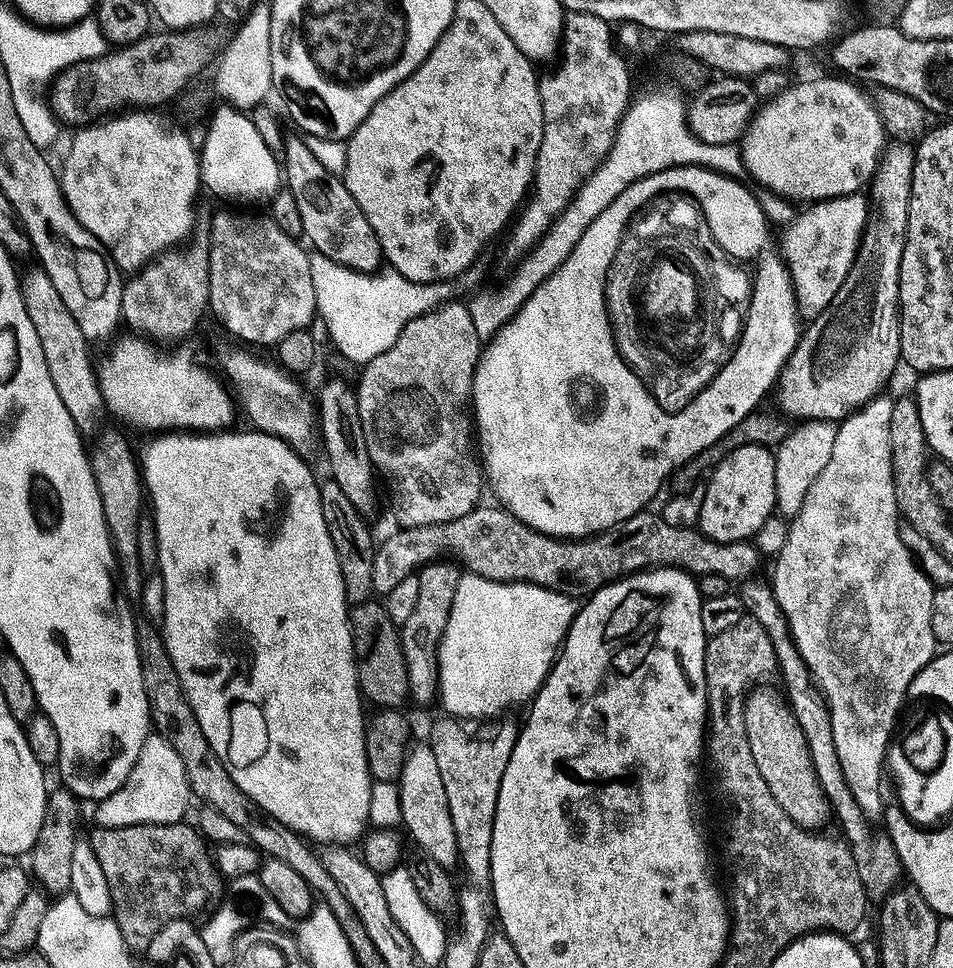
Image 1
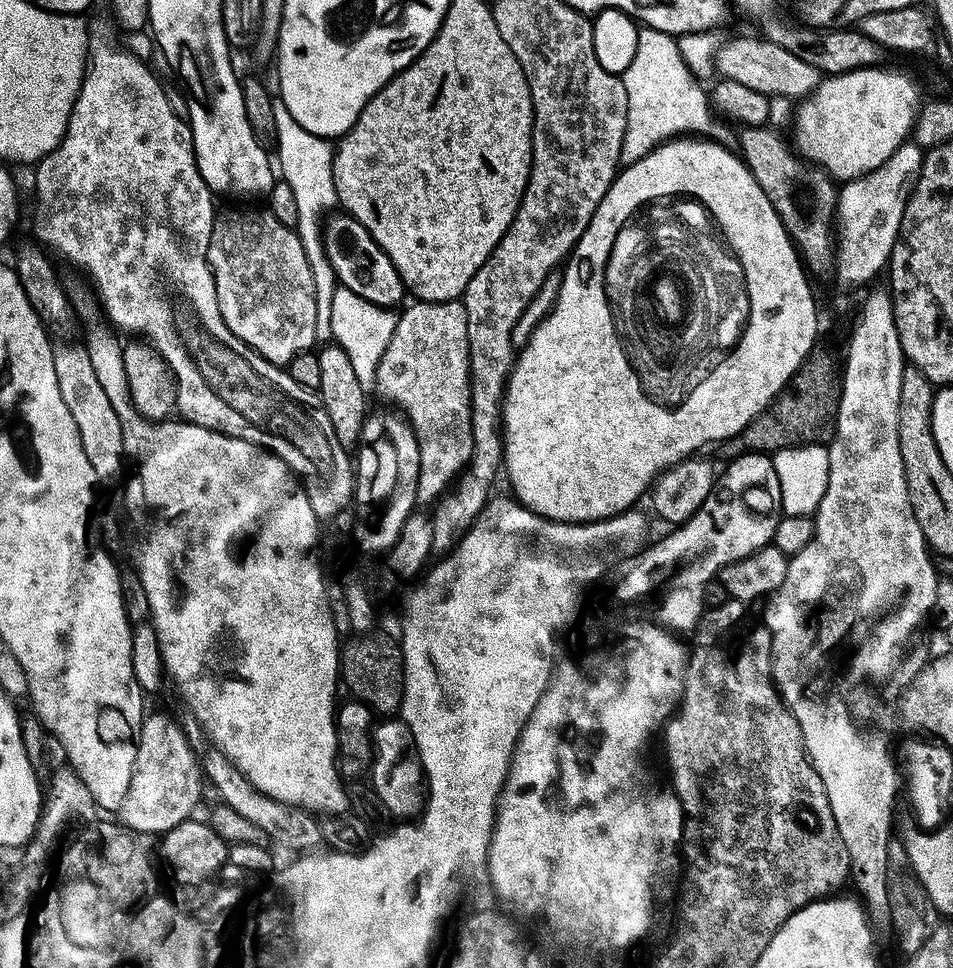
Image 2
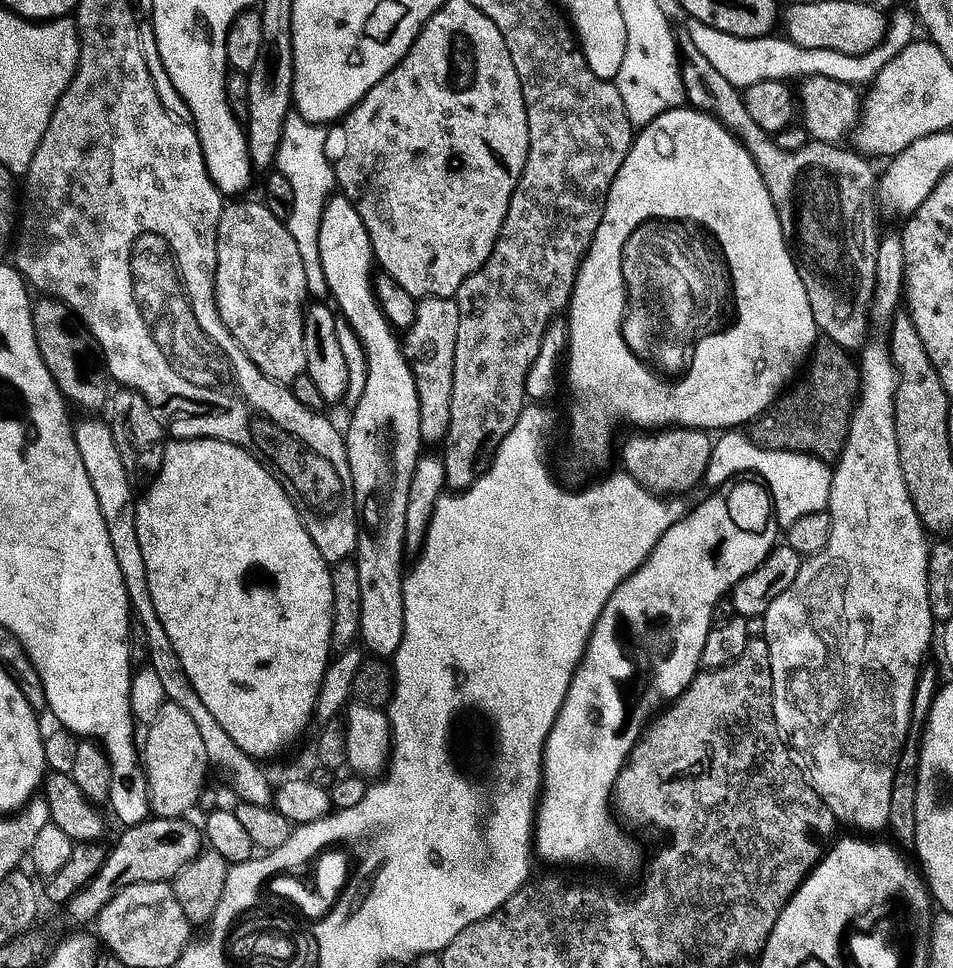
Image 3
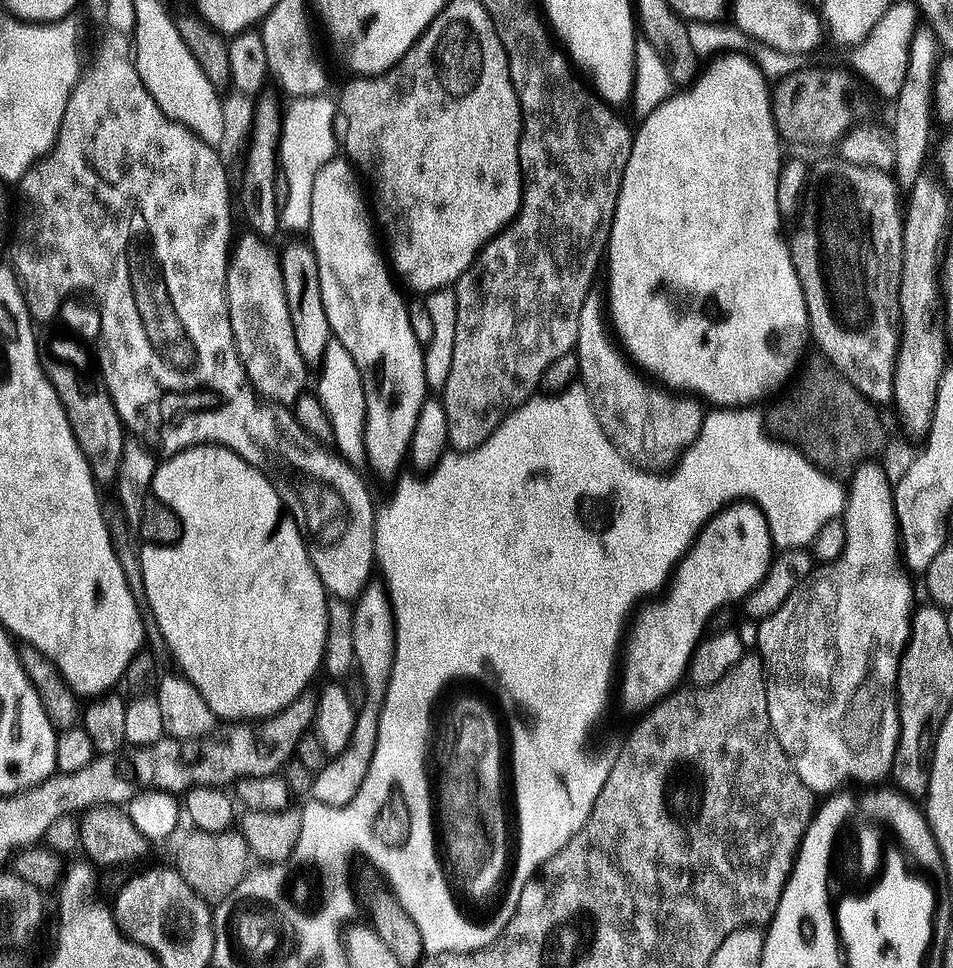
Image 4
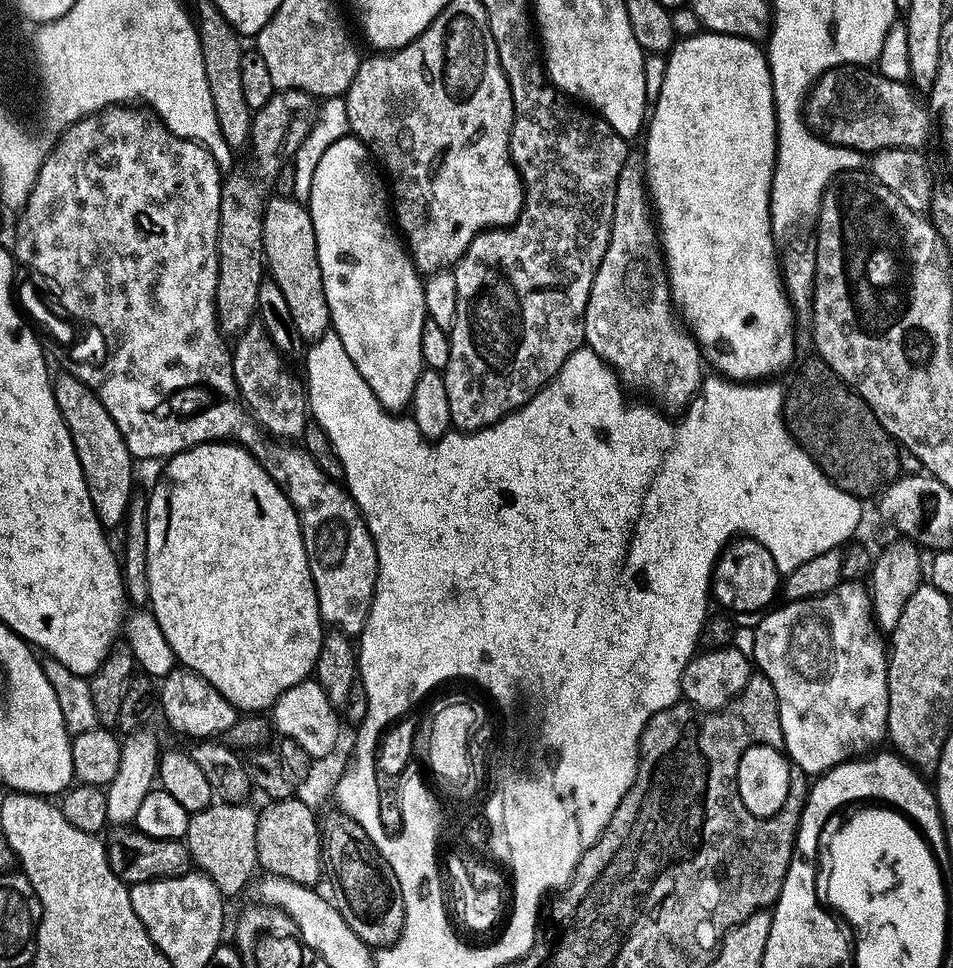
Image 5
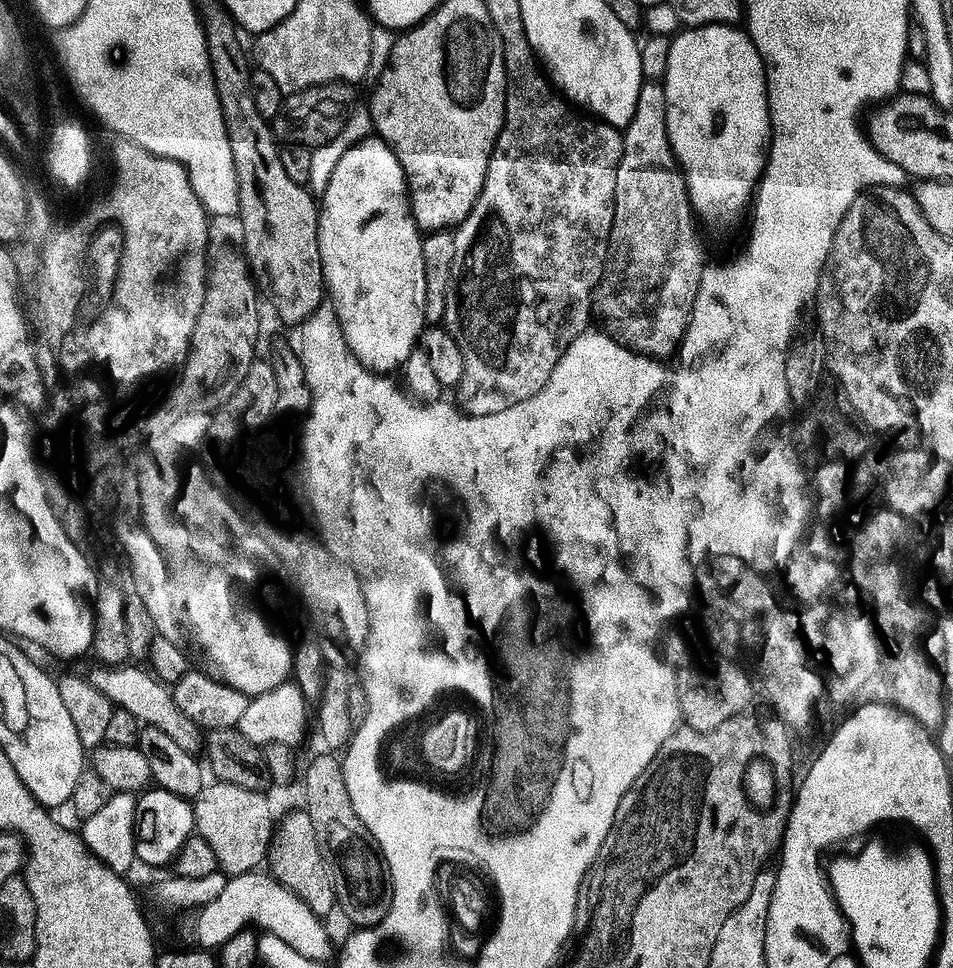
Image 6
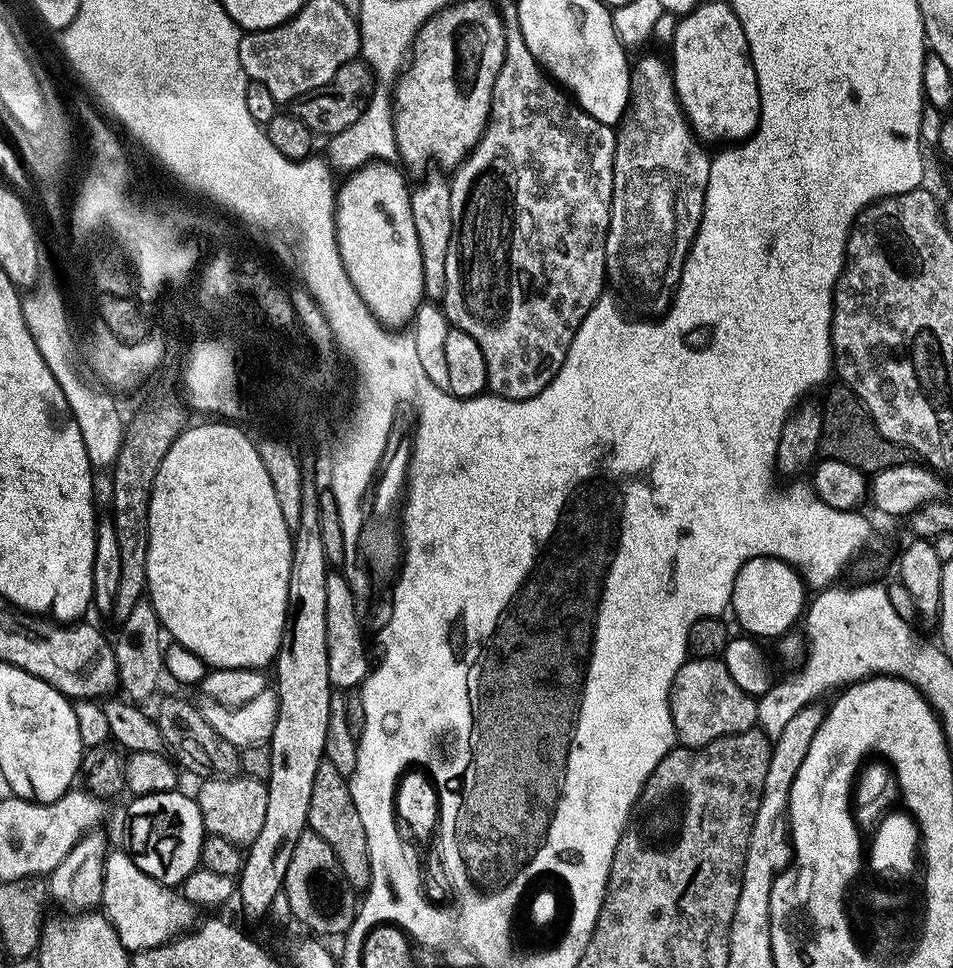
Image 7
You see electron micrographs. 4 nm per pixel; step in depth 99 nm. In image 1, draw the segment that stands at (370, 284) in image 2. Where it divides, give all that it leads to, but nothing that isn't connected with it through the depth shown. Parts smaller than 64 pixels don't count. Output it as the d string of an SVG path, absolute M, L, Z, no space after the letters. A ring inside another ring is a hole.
M289 139L282 151L282 168L286 173L286 188L293 192L302 214L303 239L313 244L315 251L330 258L338 266L362 273L379 273L385 267L384 251L370 226L370 218L362 214L362 206L354 202L354 194L335 172L328 172L302 139Z

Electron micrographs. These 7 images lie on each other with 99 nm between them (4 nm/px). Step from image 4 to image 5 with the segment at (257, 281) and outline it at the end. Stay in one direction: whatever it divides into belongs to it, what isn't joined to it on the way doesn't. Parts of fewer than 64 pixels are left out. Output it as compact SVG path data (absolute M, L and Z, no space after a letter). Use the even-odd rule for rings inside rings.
M254 322L235 341L232 369L240 396L252 419L269 437L296 442L303 437L310 423L310 401L303 383L296 381L284 356L276 348L270 334L260 322Z

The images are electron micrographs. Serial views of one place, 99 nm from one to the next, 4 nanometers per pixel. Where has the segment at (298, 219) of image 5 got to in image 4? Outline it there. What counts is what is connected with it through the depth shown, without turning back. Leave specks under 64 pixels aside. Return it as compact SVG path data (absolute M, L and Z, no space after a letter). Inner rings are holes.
M307 243L292 244L283 249L286 298L290 306L290 318L294 322L294 338L298 338L298 350L309 366L323 365L326 350L334 342L330 318L326 318L326 306L322 302L322 282L318 270L318 258Z

